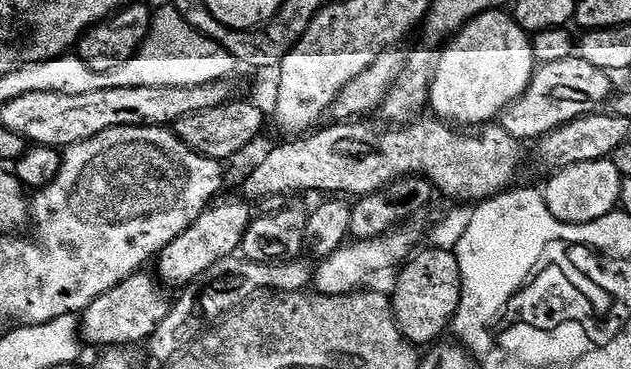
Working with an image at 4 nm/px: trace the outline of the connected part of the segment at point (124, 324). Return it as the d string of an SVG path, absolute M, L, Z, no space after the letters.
M143 273L129 274L118 286L103 292L80 315L81 334L89 341L90 347L126 347L127 342L143 341L144 343L156 332L161 319L166 315L167 302L165 304L161 299L162 287L159 285L158 279L152 273L150 273L151 275Z

